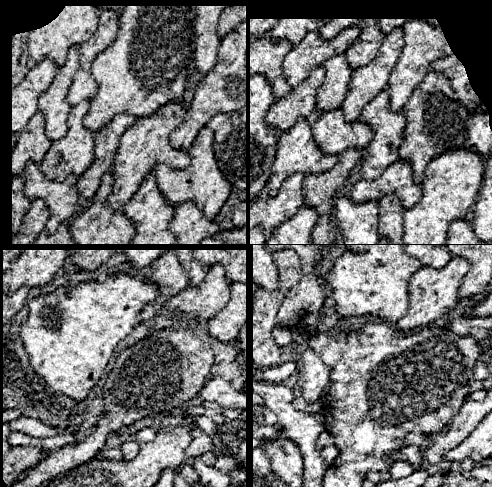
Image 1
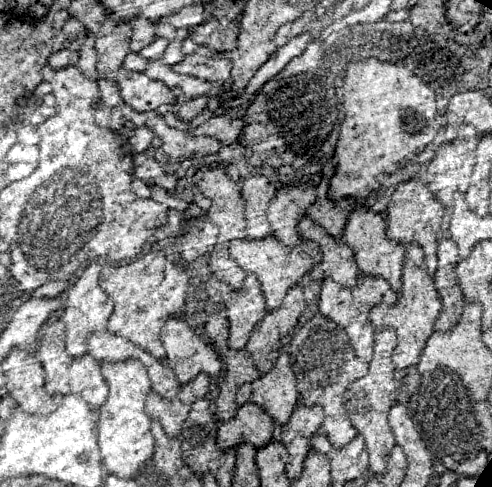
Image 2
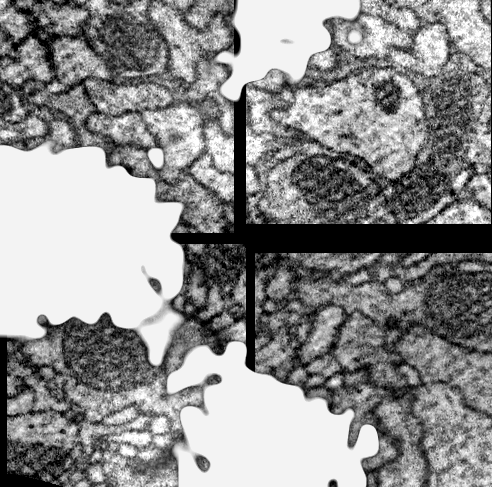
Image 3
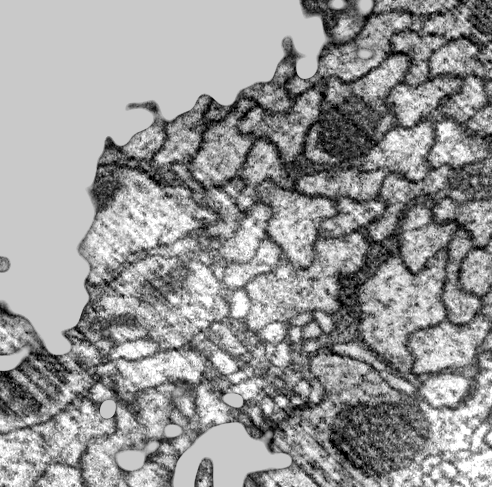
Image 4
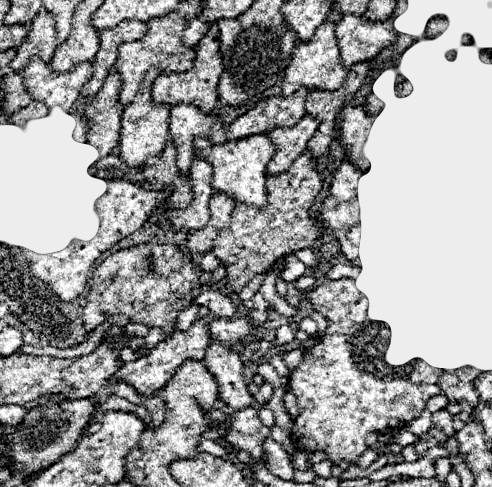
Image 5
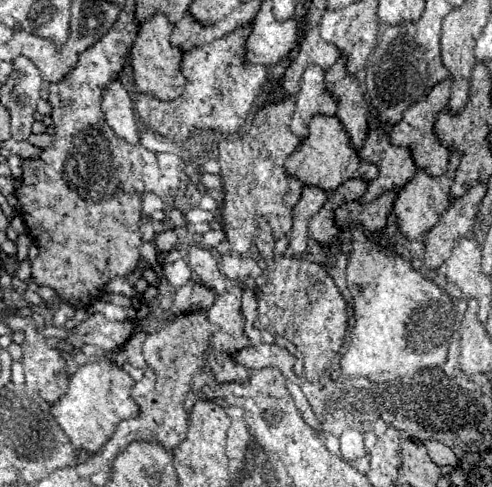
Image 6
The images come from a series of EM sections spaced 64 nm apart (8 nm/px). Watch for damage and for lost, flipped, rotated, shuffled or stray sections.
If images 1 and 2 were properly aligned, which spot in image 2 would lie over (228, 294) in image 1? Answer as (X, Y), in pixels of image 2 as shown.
(264, 217)

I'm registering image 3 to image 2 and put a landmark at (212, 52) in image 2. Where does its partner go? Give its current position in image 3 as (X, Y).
(341, 333)

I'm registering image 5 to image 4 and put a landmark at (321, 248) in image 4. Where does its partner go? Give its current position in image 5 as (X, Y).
(270, 189)

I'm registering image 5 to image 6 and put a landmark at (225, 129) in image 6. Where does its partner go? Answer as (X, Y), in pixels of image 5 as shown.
(330, 218)

